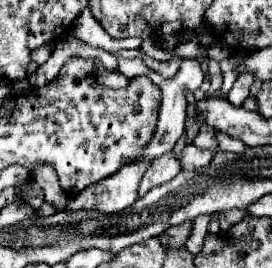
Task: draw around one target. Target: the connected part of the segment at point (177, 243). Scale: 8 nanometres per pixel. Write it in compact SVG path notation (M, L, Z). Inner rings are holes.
M182 223L182 225L178 225L178 227L168 229L168 231L162 233L158 239L160 239L162 245L166 245L166 247L182 247L182 245L186 243L190 231L192 231L192 223Z

